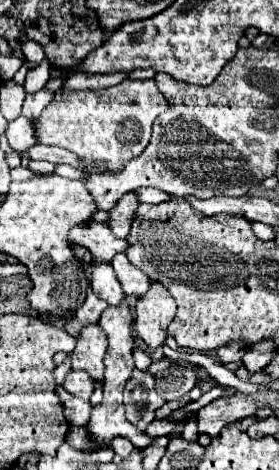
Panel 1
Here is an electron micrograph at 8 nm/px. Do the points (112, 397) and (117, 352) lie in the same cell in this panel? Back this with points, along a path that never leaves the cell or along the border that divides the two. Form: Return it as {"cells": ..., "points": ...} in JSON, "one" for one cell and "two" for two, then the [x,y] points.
{"cells":"one","points":[[112,375]]}

